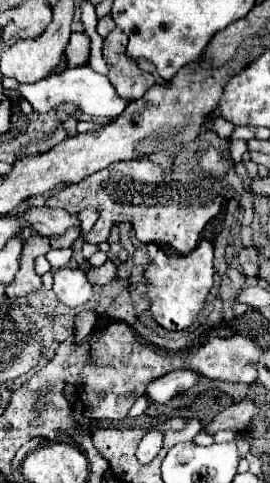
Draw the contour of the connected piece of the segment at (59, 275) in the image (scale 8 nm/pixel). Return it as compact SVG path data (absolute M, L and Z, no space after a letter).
M60 268L54 272L54 292L66 306L74 308L92 298L92 284L80 268Z

